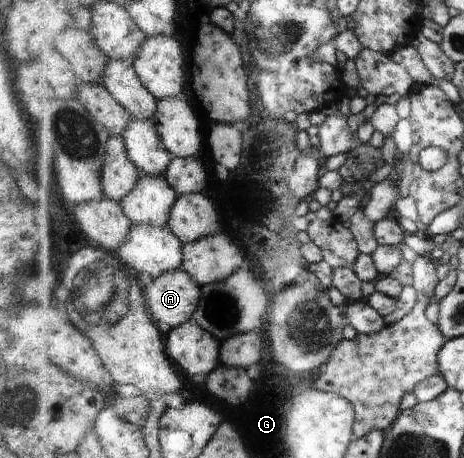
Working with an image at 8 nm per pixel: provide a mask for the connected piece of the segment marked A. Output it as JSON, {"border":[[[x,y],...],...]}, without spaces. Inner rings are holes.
{"border":[[[169,270],[146,289],[146,301],[152,316],[166,323],[166,328],[177,328],[196,316],[202,299],[202,286],[187,270]]]}

